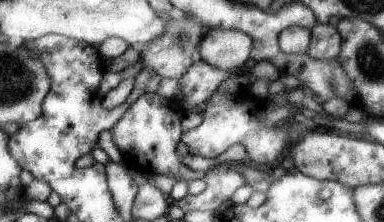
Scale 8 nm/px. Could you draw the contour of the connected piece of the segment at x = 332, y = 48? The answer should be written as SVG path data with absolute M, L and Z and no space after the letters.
M318 23L313 29L313 41L308 55L315 59L339 58L344 38L337 26L329 23Z

